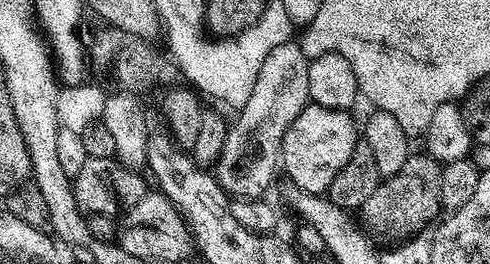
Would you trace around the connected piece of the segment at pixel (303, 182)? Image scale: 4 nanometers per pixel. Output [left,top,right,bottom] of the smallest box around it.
[281,103,361,195]

